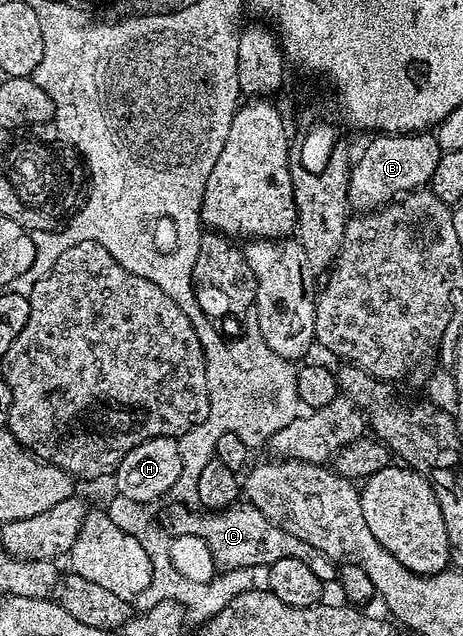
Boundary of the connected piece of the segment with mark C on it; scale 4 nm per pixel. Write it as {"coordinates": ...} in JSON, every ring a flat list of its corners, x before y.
{"coordinates":[[236,503,228,509,198,511,199,513,190,513,183,508,187,507,179,507,175,513,174,532,203,537,220,570,251,568,255,571,260,568,259,565,270,567,277,563,277,559,301,559,301,563,305,563,305,567,309,567,309,571,313,571,319,581,330,583,336,580,336,562,317,551,317,547,305,543,305,539,297,539,297,535,285,531,285,527,277,527,277,523,265,519,265,515,261,515,261,511,257,511,257,507,250,503]]}

